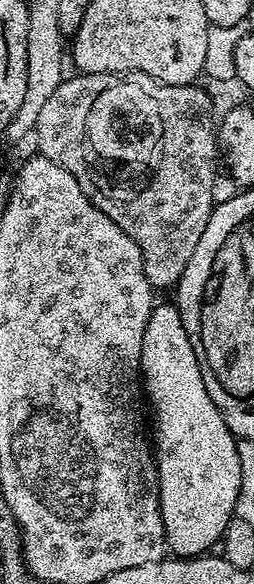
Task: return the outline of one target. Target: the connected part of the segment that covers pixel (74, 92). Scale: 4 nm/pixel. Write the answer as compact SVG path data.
M126 70L124 74L78 73L76 77L66 77L62 80L59 88L55 88L54 94L48 98L47 105L39 112L35 139L37 138L40 157L55 156L55 126L59 122L65 122L67 126L81 126L81 122L83 122L83 134L79 140L93 140L93 150L97 150L95 160L87 158L87 164L67 164L67 172L71 172L71 176L75 176L75 180L79 180L79 188L83 188L83 192L91 200L91 204L95 204L95 208L99 208L107 217L115 220L115 224L119 224L119 228L123 228L123 232L127 232L127 236L131 236L131 240L135 240L135 244L139 244L139 252L143 256L143 272L151 285L154 288L176 287L178 280L181 279L187 268L187 260L191 260L191 255L194 254L199 239L203 237L203 228L207 228L207 220L212 216L215 205L213 181L219 176L219 147L214 119L213 122L209 119L209 94L205 90L200 90L200 85L197 84L164 86L162 82L155 81L151 76L134 70Z

